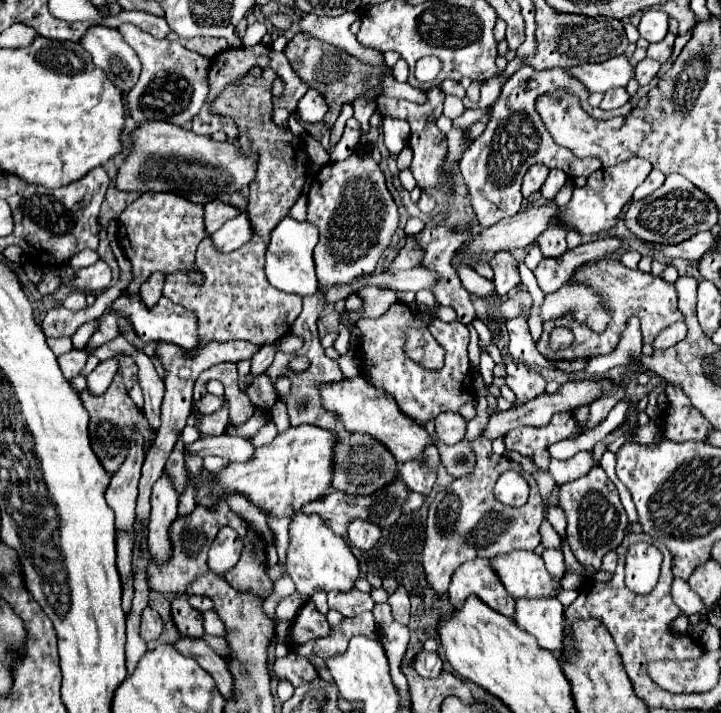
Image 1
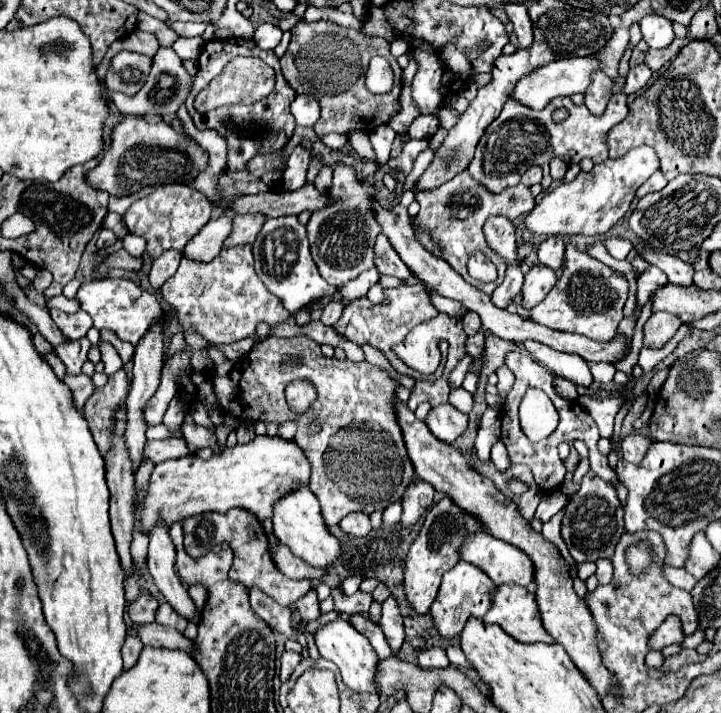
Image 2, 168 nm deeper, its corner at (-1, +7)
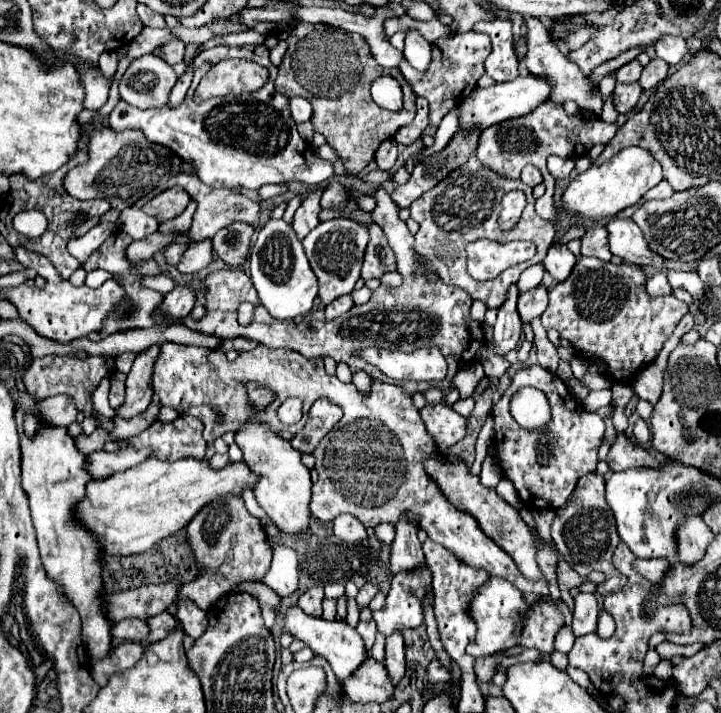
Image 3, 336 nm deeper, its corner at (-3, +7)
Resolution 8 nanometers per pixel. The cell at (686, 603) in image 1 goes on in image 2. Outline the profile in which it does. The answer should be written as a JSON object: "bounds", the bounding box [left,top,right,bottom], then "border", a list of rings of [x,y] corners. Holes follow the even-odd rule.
{"bounds":[663,565,697,591],"border":[[[665,565],[663,573],[665,573],[665,579],[669,579],[669,583],[673,583],[675,587],[681,587],[685,591],[693,589],[693,583],[697,583],[695,577],[689,577],[689,573],[685,573],[685,569],[677,569],[677,567]]]}

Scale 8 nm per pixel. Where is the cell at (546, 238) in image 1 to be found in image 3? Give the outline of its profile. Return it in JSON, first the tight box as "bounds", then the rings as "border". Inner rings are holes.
{"bounds":[543,243,575,281],"border":[[[555,243],[547,251],[547,257],[543,259],[543,265],[555,281],[565,281],[569,277],[571,269],[573,269],[573,265],[575,265],[575,255],[567,249],[567,245]]]}

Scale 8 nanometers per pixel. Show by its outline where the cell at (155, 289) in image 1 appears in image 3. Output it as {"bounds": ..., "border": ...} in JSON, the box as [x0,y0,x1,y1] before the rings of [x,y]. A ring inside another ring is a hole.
{"bounds":[165,243,187,267],"border":[[[171,243],[171,245],[165,249],[165,261],[167,261],[167,265],[175,267],[175,265],[181,261],[181,257],[183,257],[183,251],[185,251],[185,249],[187,249],[185,245]]]}

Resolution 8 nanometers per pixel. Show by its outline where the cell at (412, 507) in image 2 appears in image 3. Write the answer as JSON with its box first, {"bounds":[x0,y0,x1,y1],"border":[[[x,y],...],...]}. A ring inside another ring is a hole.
{"bounds":[391,517,425,573],"border":[[[403,517],[399,525],[395,525],[395,541],[391,543],[391,573],[409,571],[419,567],[425,557],[421,551],[421,543],[417,541],[419,525],[415,525],[415,519]]]}

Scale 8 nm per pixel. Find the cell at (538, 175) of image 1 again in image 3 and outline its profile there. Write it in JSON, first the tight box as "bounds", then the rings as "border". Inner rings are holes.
{"bounds":[521,165,541,187],"border":[[[527,165],[527,169],[523,169],[523,173],[521,173],[521,181],[527,183],[527,185],[531,185],[531,187],[535,187],[537,183],[541,183],[539,169],[533,167],[533,165]]]}

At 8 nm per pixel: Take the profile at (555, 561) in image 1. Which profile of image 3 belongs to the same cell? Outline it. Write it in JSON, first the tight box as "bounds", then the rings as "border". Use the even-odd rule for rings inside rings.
{"bounds":[555,625,575,653],"border":[[[565,625],[563,629],[559,629],[559,633],[555,635],[555,649],[561,653],[569,653],[573,643],[575,643],[575,635],[571,633],[571,627]]]}

